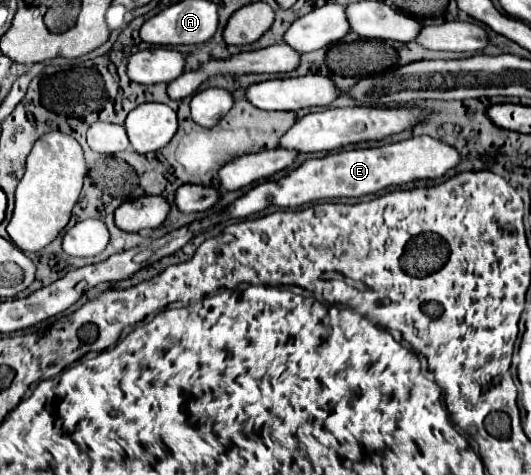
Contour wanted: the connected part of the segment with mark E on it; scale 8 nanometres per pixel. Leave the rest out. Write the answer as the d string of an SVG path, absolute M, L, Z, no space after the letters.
M414 136L396 144L386 144L380 148L364 148L329 153L324 158L310 158L288 176L276 180L266 180L256 184L244 196L240 196L228 210L228 218L248 218L254 212L268 208L268 202L278 208L298 208L316 200L332 198L362 198L366 194L380 192L388 186L400 186L422 178L440 178L450 168L460 162L456 150L430 136Z

